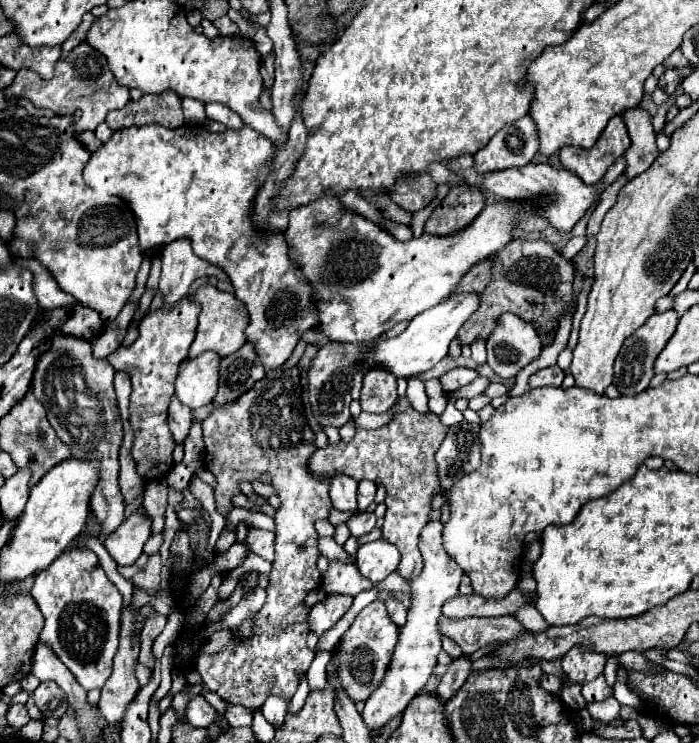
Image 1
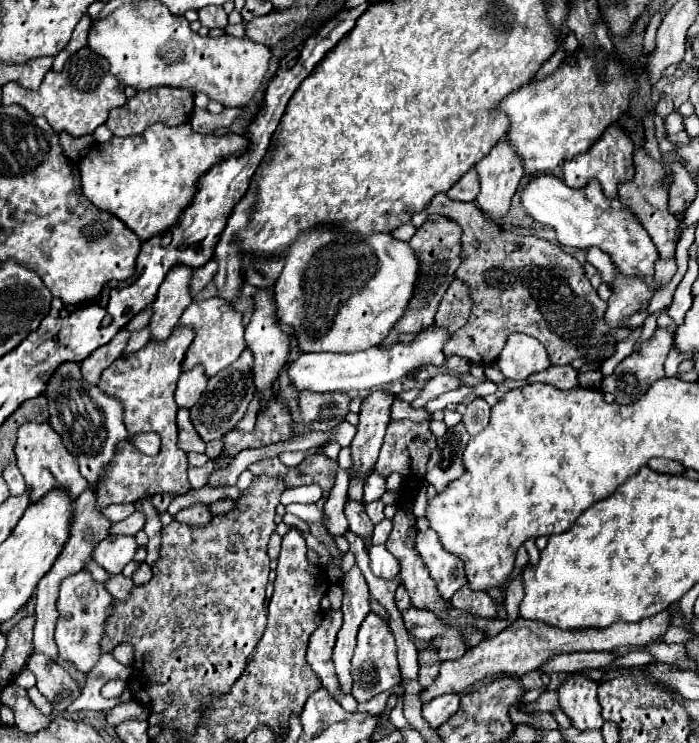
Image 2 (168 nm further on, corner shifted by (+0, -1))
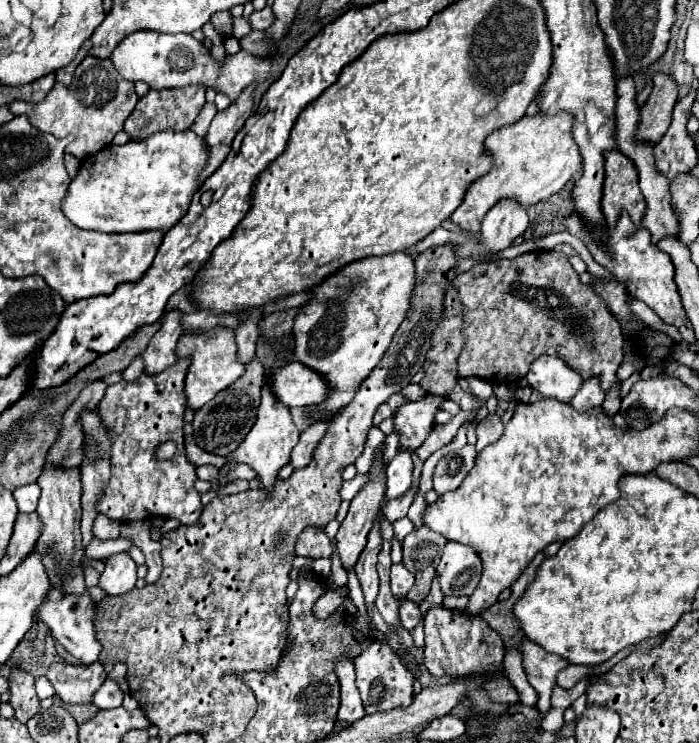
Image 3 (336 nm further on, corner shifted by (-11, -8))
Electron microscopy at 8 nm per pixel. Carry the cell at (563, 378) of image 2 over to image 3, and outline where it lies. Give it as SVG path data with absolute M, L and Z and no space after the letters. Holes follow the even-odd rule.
M589 378L583 380L583 386L577 390L575 398L571 398L571 406L575 410L593 410L593 408L601 408L605 398L605 392L599 386L599 378Z

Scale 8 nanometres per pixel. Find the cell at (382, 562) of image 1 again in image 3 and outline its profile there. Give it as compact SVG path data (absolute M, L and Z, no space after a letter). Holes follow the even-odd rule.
M403 562L391 566L391 592L393 592L395 596L405 596L405 594L411 590L413 582L415 582L415 578L413 578L413 574L403 566Z

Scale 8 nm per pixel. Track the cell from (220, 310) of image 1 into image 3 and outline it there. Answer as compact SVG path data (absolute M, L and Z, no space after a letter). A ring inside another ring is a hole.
M215 326L213 330L203 332L203 334L181 336L179 344L177 344L177 356L181 358L183 354L189 354L189 358L191 358L191 366L189 366L187 378L185 378L185 394L189 400L187 404L195 410L199 410L205 402L209 402L219 390L231 386L245 372L245 364L241 364L237 358L235 334L233 334L233 330L227 330L225 326Z

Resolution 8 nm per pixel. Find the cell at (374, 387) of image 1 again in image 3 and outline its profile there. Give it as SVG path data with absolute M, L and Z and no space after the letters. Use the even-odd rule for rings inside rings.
M381 446L375 450L375 456L373 456L373 464L371 464L371 470L367 474L367 482L365 486L357 492L357 496L351 500L351 506L349 506L349 512L347 512L347 518L341 522L341 528L337 532L337 548L339 548L339 556L341 556L341 562L343 562L343 568L353 568L359 554L363 552L365 544L367 544L367 534L369 530L373 528L375 524L375 518L381 510L381 502L383 502L383 494L385 494L385 460L383 460L383 450Z

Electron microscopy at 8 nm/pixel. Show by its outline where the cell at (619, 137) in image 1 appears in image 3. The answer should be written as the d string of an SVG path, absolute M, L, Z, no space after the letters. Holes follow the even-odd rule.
M609 150L605 154L605 180L601 198L601 210L605 214L607 226L615 226L615 220L623 208L629 212L635 224L641 222L645 202L639 190L635 164L619 150Z

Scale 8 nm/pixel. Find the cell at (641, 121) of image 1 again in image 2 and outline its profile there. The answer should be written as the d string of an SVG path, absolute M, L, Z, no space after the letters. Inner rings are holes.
M634 151L634 167L636 175L632 183L622 183L618 197L620 203L640 221L640 225L650 235L652 243L658 247L660 259L674 259L676 243L680 239L680 221L668 213L668 183L666 169L648 157L646 151Z

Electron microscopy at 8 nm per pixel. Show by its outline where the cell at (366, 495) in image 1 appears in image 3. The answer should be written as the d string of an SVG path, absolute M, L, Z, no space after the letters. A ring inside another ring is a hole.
M401 450L387 466L387 500L395 500L403 496L411 486L411 472L413 472L413 452Z

